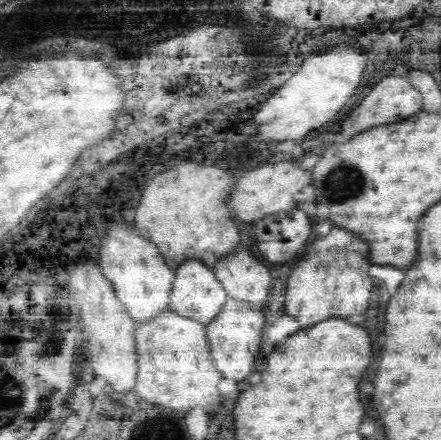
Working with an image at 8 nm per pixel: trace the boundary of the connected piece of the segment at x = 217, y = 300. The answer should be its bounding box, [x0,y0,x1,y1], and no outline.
[170,259,227,324]

